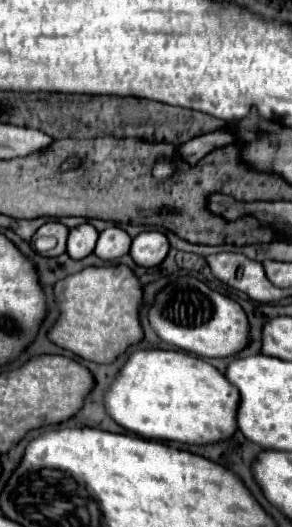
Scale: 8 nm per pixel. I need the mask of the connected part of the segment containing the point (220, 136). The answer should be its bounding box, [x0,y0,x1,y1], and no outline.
[178,131,234,165]

